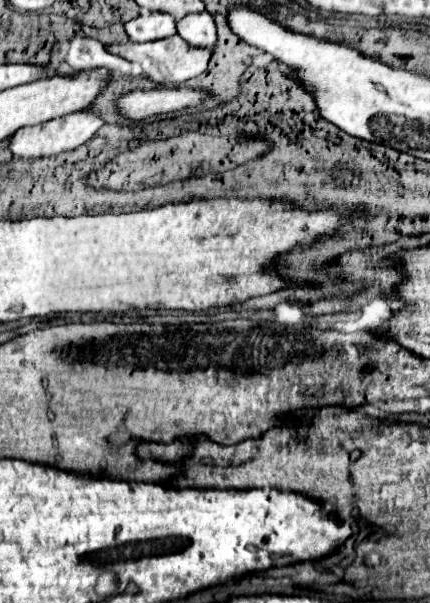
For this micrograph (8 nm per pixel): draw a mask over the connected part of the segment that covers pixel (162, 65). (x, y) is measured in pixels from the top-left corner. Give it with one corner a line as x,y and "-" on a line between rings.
171,36
171,38
163,38
163,40
155,40
155,42
127,42
127,44
115,44
115,46
107,46
107,50
111,54
117,54
129,62
137,62
143,68
143,74
153,80
159,86
169,86
169,84
183,84
199,74
203,74
207,70
207,62
211,58
207,48
193,48
189,44
185,44
185,40
181,40
181,36

